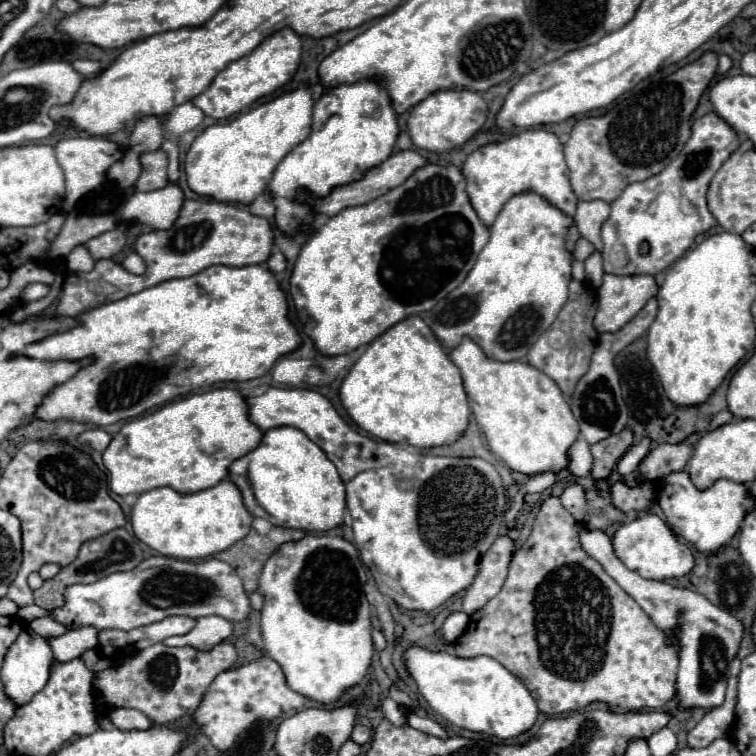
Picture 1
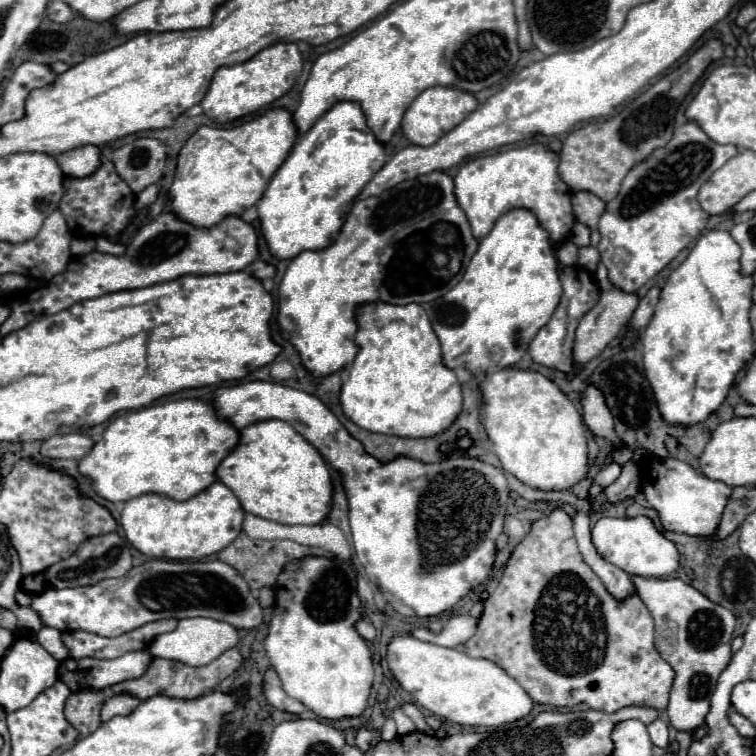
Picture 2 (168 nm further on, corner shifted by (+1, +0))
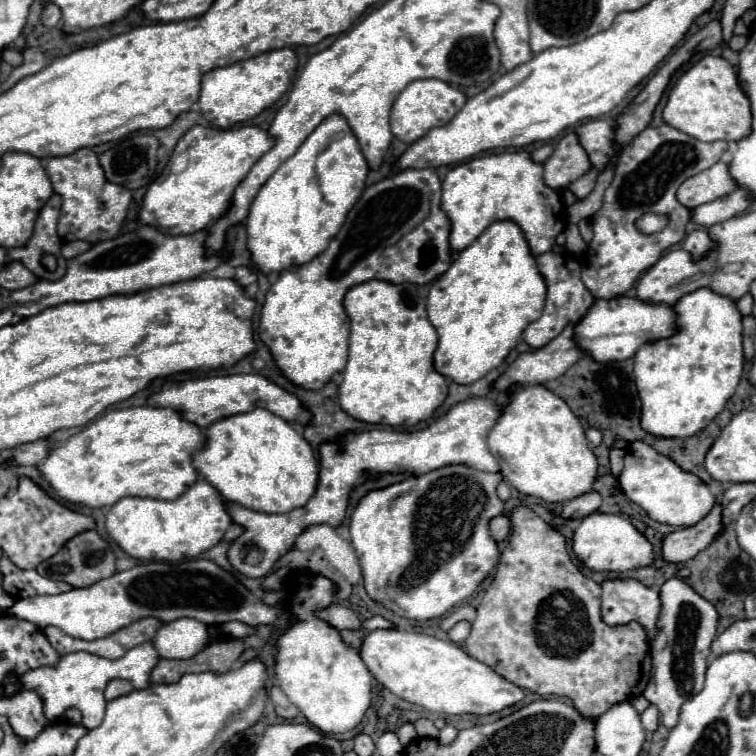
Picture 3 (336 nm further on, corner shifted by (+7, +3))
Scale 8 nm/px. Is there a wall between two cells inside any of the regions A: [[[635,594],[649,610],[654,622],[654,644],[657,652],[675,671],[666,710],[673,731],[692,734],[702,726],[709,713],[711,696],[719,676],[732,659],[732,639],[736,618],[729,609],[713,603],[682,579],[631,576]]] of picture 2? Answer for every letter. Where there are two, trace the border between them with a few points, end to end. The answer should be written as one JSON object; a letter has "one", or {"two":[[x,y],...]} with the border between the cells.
{"A":"one"}

